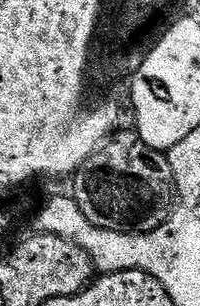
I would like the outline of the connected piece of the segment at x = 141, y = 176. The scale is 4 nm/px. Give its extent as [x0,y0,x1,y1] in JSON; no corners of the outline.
[71,132,175,234]

